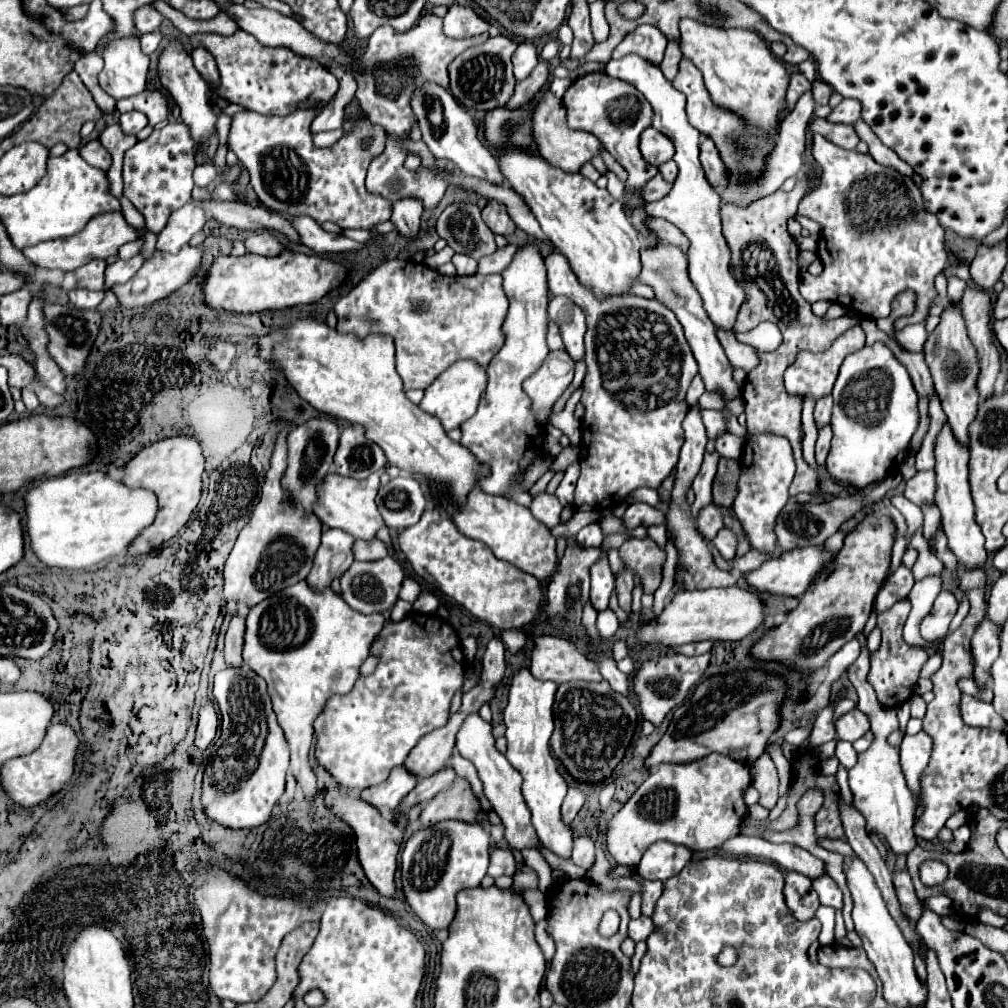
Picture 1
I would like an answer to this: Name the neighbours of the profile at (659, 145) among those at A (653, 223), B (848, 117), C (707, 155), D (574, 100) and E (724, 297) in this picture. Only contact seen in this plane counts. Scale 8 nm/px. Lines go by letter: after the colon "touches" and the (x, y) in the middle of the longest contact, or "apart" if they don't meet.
A: apart
B: apart
C: apart
D: touches (640, 150)
E: touches (666, 137)

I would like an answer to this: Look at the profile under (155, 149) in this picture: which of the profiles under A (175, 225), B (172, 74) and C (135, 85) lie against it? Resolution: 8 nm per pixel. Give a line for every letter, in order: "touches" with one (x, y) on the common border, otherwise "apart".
A: touches (170, 215)
B: touches (189, 133)
C: apart

